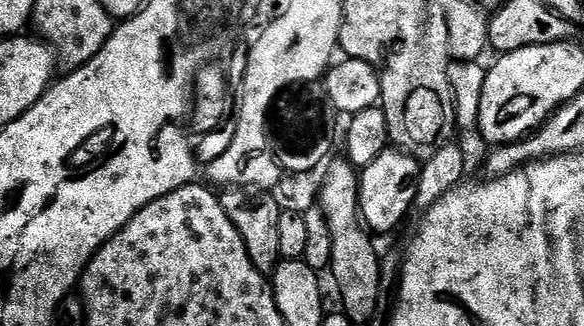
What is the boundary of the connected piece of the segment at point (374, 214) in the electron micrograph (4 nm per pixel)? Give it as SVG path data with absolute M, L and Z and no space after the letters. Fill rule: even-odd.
M388 149L372 161L372 165L361 168L358 180L360 193L360 209L363 224L371 232L394 231L406 219L406 214L412 211L416 201L416 193L420 189L420 173L422 163L415 155L406 151Z

